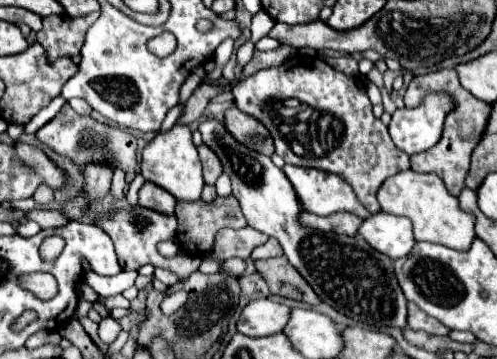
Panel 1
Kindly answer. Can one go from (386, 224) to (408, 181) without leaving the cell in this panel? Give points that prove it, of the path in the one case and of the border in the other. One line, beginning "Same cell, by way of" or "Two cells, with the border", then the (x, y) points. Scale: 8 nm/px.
Two cells, with the border (381, 212), (389, 213), (390, 215), (409, 217), (412, 220), (414, 237), (417, 242)

